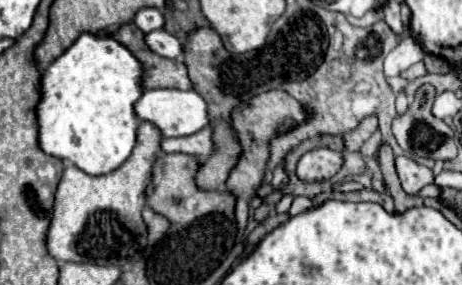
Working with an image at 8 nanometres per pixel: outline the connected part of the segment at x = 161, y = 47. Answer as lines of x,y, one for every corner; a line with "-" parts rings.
155,29
155,31
147,33
147,35
145,35
145,43
147,43
147,47
149,47
153,53
157,53
157,55
161,55
161,57
175,59
175,57
179,57
179,55
183,53
181,41
175,39
171,33
163,31
163,29

